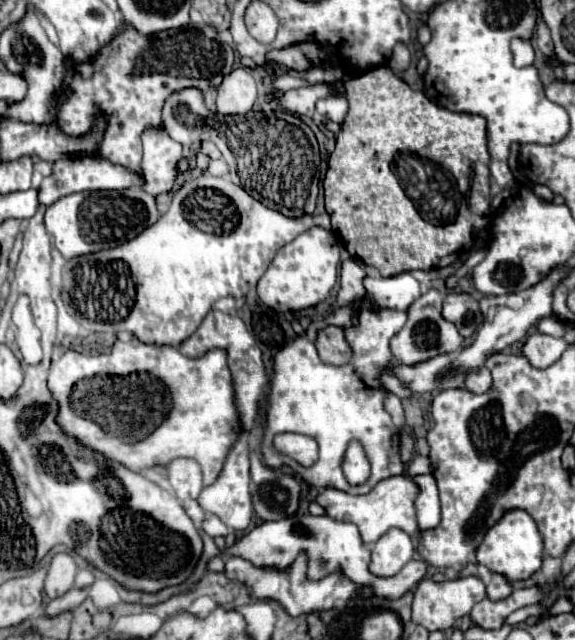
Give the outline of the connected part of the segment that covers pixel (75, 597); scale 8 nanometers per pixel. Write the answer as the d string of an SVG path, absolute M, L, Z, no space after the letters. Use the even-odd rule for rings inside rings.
M72 587L68 593L64 593L62 597L56 597L56 599L52 599L50 601L50 605L44 609L44 613L46 615L56 615L56 613L62 613L62 611L72 611L72 609L76 609L86 597L88 597L88 587L84 587L84 589L76 589L76 587Z

